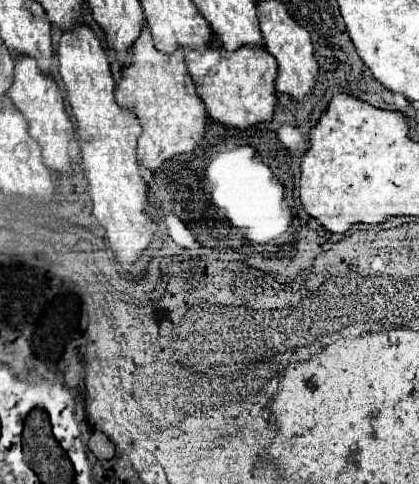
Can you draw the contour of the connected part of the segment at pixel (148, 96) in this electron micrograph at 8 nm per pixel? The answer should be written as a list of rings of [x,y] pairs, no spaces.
[[[143,26],[141,36],[133,44],[131,56],[135,62],[123,68],[121,82],[115,88],[115,98],[121,108],[129,108],[135,112],[143,128],[137,148],[139,162],[147,170],[157,172],[165,160],[171,160],[179,154],[187,154],[201,144],[209,116],[203,100],[195,92],[193,80],[185,66],[183,52],[165,56],[153,46],[149,28]]]

